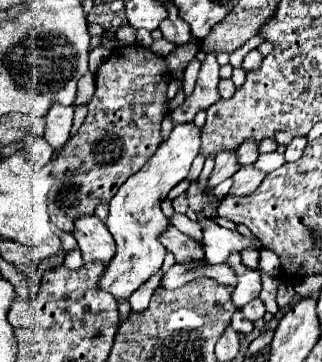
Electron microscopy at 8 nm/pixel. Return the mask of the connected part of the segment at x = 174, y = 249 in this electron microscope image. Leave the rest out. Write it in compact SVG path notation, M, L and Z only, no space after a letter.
M172 224L160 236L160 242L166 246L166 250L170 250L176 256L176 262L178 264L188 264L188 262L194 262L194 260L202 260L204 258L202 244L196 242L196 240L192 240L190 236L182 234L180 230L176 230Z

